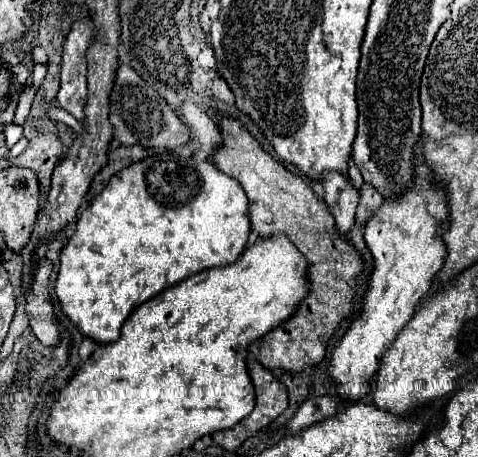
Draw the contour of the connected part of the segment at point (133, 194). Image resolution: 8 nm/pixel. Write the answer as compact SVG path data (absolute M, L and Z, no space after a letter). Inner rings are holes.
M171 150L169 156L153 154L153 156L149 156L149 158L141 160L141 162L135 162L135 164L125 166L123 170L119 170L109 180L105 190L101 194L97 194L95 200L81 212L81 216L77 218L75 234L69 238L67 246L61 250L61 270L59 270L57 282L55 282L55 292L59 296L63 312L69 316L69 320L83 334L87 334L89 338L93 338L99 344L109 344L109 342L115 342L119 338L121 326L127 320L127 316L137 306L141 306L143 302L157 296L161 290L181 282L183 278L189 278L191 274L197 274L201 270L215 268L215 266L221 266L221 264L233 264L241 256L241 252L245 250L245 244L249 240L249 232L251 232L251 222L249 222L249 210L247 210L247 196L245 196L245 190L241 188L239 182L235 182L225 172L221 172L211 160L199 160L193 154L185 154L181 150Z

